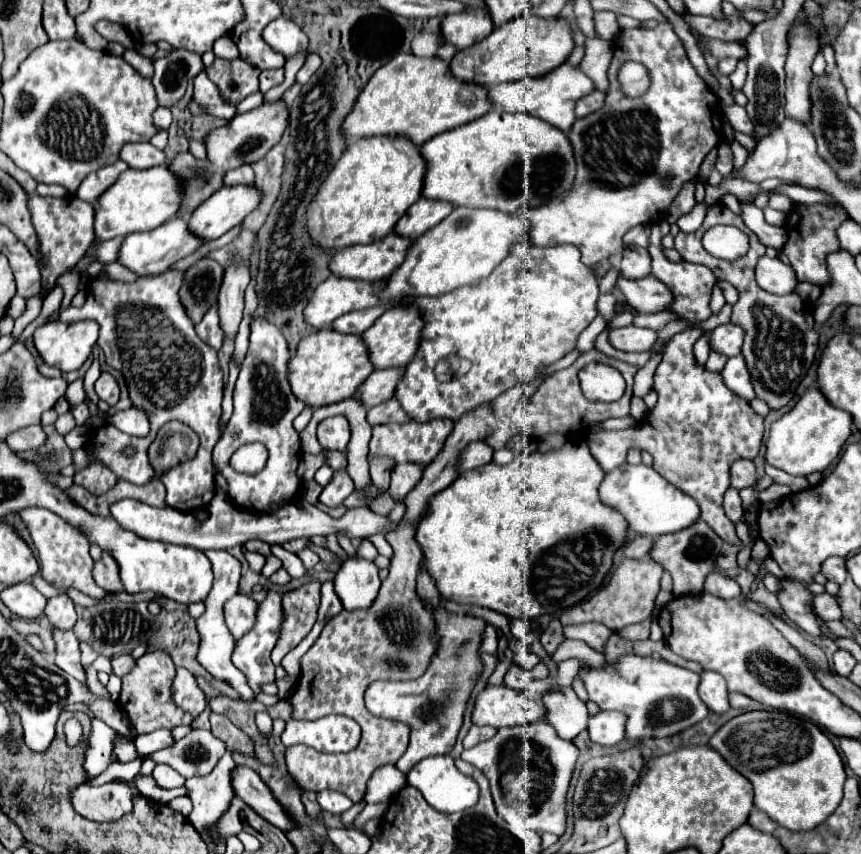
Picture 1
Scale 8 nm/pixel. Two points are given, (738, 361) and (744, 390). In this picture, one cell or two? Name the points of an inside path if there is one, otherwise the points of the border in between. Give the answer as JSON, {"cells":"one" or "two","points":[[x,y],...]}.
{"cells":"one","points":[[729,377]]}

